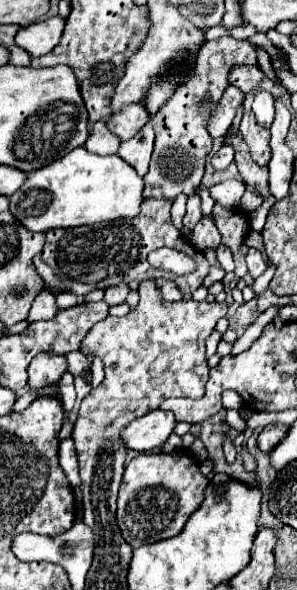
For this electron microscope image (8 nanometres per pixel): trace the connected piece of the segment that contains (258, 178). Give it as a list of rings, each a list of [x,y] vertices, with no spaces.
[[[240,134],[232,136],[232,138],[226,138],[226,142],[236,150],[236,164],[238,164],[238,170],[244,178],[244,182],[248,186],[252,186],[260,196],[262,200],[270,198],[272,194],[268,192],[268,168],[260,168],[254,164],[254,160],[250,158],[250,150],[246,146],[246,142],[242,140]]]

